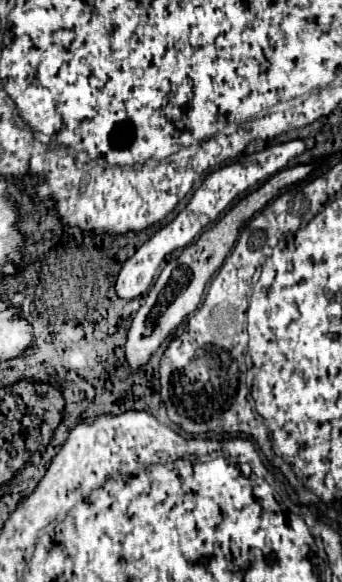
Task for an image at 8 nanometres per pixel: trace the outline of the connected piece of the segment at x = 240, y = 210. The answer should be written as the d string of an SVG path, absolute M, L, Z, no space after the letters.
M297 165L297 167L283 169L281 173L273 175L257 191L249 193L237 205L233 205L221 217L219 223L215 223L211 229L203 231L201 237L197 241L193 241L191 245L187 245L177 259L171 259L165 265L165 269L161 271L161 275L155 281L153 289L149 291L149 295L145 297L145 301L139 307L137 315L133 317L133 323L131 323L131 329L129 329L129 335L127 335L125 353L127 353L127 365L131 369L139 369L141 365L145 365L149 361L151 353L163 343L163 339L171 337L175 333L175 329L185 321L185 317L197 309L207 281L213 277L215 269L219 269L223 265L227 253L231 251L231 247L233 247L233 243L237 239L239 227L247 219L251 219L255 211L261 211L275 195L279 195L279 191L283 187L287 187L291 183L297 183L297 181L303 181L311 171L313 171L313 165Z

